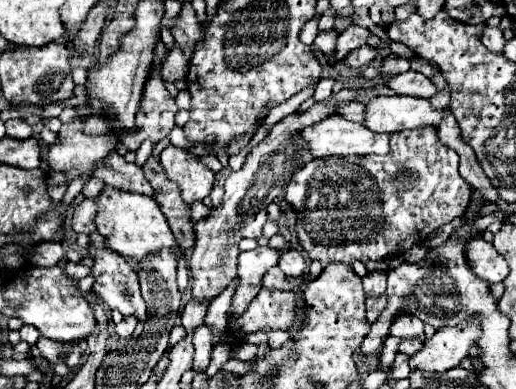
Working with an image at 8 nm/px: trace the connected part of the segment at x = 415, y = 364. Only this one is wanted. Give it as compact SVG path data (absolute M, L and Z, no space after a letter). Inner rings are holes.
M465 318L451 328L441 328L435 332L431 340L425 342L421 352L411 356L413 370L425 372L445 372L461 364L461 360L469 354L471 346L477 346L481 336L479 318Z

